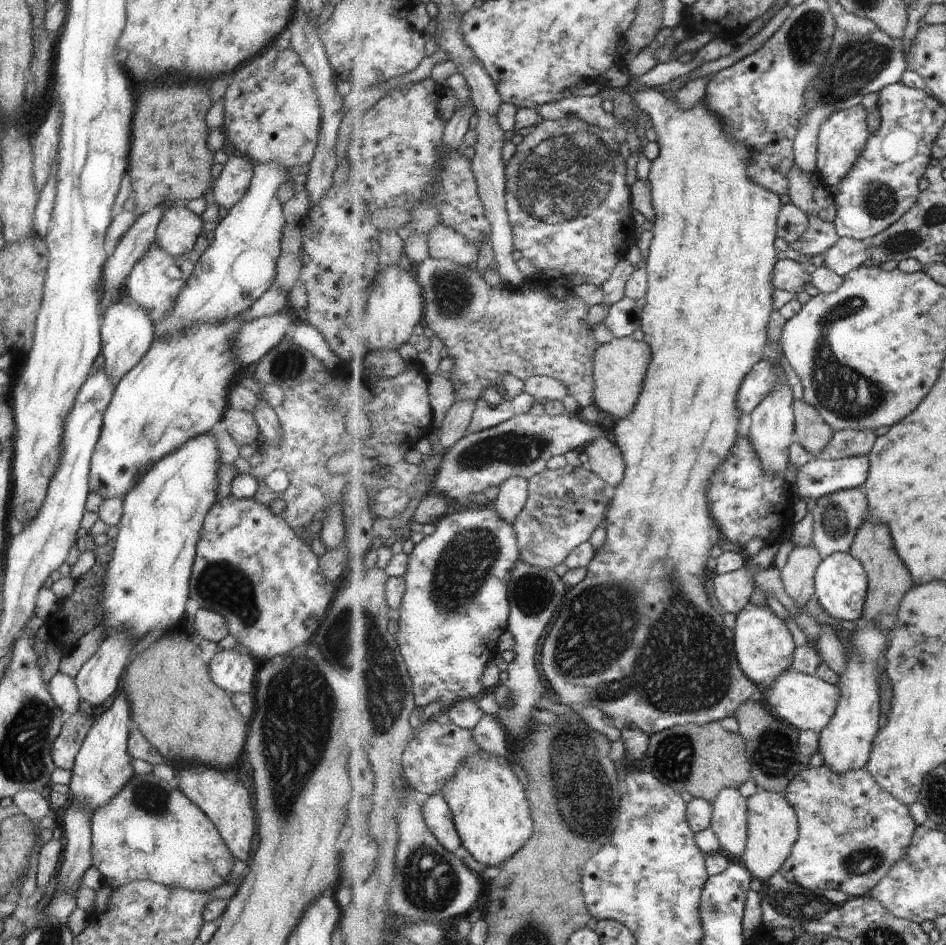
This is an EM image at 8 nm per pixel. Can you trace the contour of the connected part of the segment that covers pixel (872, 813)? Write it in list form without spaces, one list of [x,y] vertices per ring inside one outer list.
[[[825,764],[805,769],[793,779],[786,797],[798,816],[800,835],[783,870],[789,870],[800,886],[821,892],[839,889],[854,898],[869,895],[879,881],[886,878],[894,864],[909,852],[917,824],[913,822],[908,806],[887,792],[866,768],[842,775]]]

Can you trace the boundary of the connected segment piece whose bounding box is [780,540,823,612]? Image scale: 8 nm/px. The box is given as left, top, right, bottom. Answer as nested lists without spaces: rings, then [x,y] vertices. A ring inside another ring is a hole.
[[[811,540],[806,545],[794,545],[789,553],[785,568],[780,572],[785,590],[789,596],[793,597],[793,600],[796,600],[796,603],[800,606],[800,612],[809,601],[816,598],[816,572],[822,560],[818,548]]]

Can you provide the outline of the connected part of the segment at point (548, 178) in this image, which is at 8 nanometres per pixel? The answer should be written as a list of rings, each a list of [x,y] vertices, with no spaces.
[[[568,116],[560,121],[544,120],[541,124],[535,126],[533,132],[524,137],[523,141],[518,145],[517,152],[507,161],[506,165],[506,207],[514,236],[514,248],[521,252],[523,257],[530,260],[540,274],[543,274],[546,270],[559,270],[562,279],[566,274],[579,274],[585,276],[587,283],[602,287],[611,278],[614,268],[622,262],[629,247],[635,244],[638,239],[639,226],[633,216],[634,210],[633,204],[631,204],[630,187],[637,179],[636,164],[636,153],[627,155],[624,143],[619,140],[619,136],[614,132],[590,125],[577,117]]]

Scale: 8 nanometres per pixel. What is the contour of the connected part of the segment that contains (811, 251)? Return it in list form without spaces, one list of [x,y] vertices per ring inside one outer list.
[[[812,215],[806,234],[798,241],[789,244],[789,248],[810,257],[817,256],[829,250],[840,238],[834,223],[822,221],[817,215]]]

